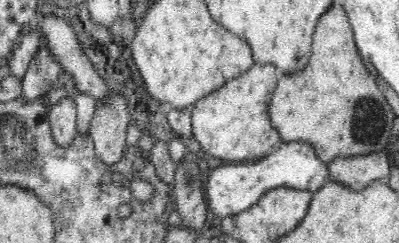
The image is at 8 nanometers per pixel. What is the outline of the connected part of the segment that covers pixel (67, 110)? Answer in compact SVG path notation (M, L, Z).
M73 96L60 99L48 110L48 118L54 142L68 148L76 138L76 104Z

